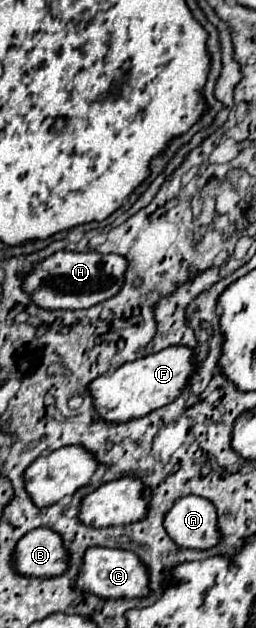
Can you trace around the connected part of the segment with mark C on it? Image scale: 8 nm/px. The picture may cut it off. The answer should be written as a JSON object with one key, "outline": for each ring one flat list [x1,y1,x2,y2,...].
{"outline":[[89,548,83,558,81,574,77,578,77,588,87,590,99,598,145,598,151,594,147,566,139,562,139,556,131,550,113,548]]}

